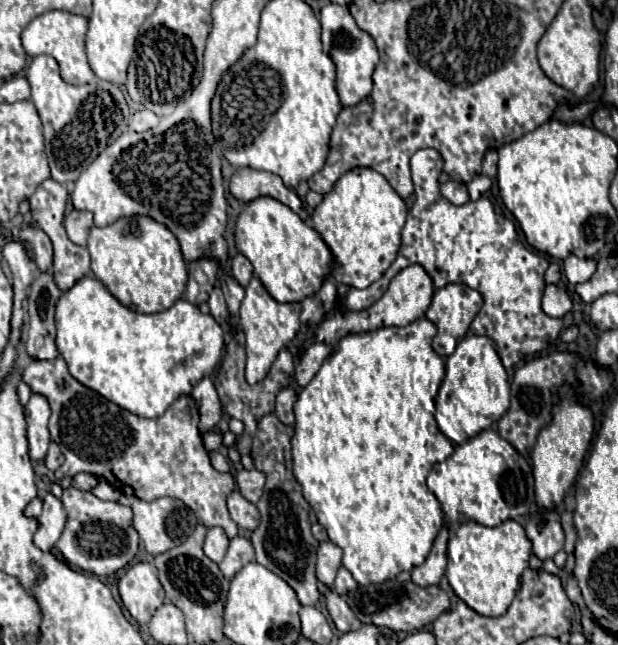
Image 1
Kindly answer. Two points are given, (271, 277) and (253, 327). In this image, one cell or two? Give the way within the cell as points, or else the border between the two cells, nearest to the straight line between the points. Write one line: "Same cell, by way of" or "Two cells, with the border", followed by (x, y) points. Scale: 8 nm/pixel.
Two cells, with the border (255, 275), (262, 281), (262, 284), (268, 289), (268, 292), (278, 302), (301, 303)

